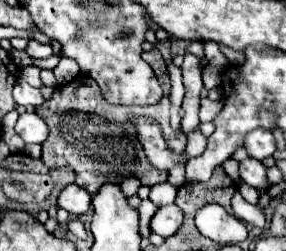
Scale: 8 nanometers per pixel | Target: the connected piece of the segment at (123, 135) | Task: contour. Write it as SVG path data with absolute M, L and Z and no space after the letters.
M153 48L149 52L143 52L141 56L145 62L151 64L151 68L157 74L157 80L161 82L163 88L163 98L149 108L129 108L129 106L113 106L109 104L99 88L97 82L89 76L81 76L69 84L59 86L49 100L45 100L37 108L37 116L45 120L49 126L49 138L43 142L43 164L47 168L59 168L59 166L71 166L77 174L75 184L85 188L91 196L105 184L105 180L117 180L123 182L127 176L135 176L141 180L143 186L153 186L159 182L167 182L169 174L165 170L157 170L149 164L147 158L143 158L143 150L127 150L127 144L131 138L137 138L133 120L135 118L151 118L161 126L163 138L167 146L175 152L181 154L185 150L185 134L183 132L173 132L169 126L169 72L165 66L163 56Z

